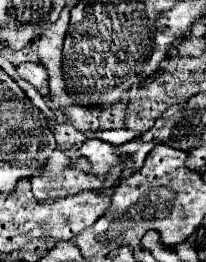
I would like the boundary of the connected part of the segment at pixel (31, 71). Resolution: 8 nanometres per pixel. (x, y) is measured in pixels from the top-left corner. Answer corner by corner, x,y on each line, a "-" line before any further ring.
23,62
17,66
17,74
19,78
27,80
31,86
35,86
35,90
41,90
41,94
45,96
49,86
47,86
47,74
45,68
39,64
31,64
31,62

